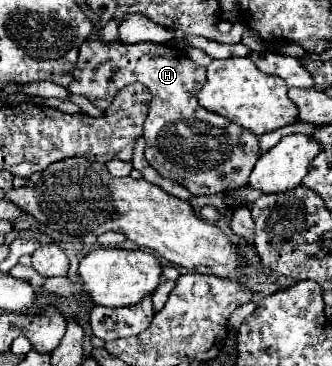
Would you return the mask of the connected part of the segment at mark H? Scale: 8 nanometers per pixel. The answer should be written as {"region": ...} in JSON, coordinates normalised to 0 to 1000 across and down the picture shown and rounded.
{"region":[[[259,109],[241,126],[235,175],[223,186],[223,219],[205,235],[217,257],[259,262],[283,290],[301,301],[319,301],[331,279],[343,273],[349,251],[392,230],[434,230],[446,235],[458,273],[452,301],[434,333],[434,383],[440,383],[440,437],[452,454],[494,486],[512,486],[530,503],[548,503],[578,530],[663,530],[693,514],[729,514],[747,508],[747,481],[777,437],[777,372],[753,366],[747,355],[729,355],[729,344],[657,317],[633,311],[627,301],[608,301],[596,290],[590,257],[620,224],[620,191],[602,180],[584,180],[542,131],[500,126],[500,120],[464,120],[464,115],[410,115],[410,120],[373,120],[373,115],[307,115],[307,109]]]}

